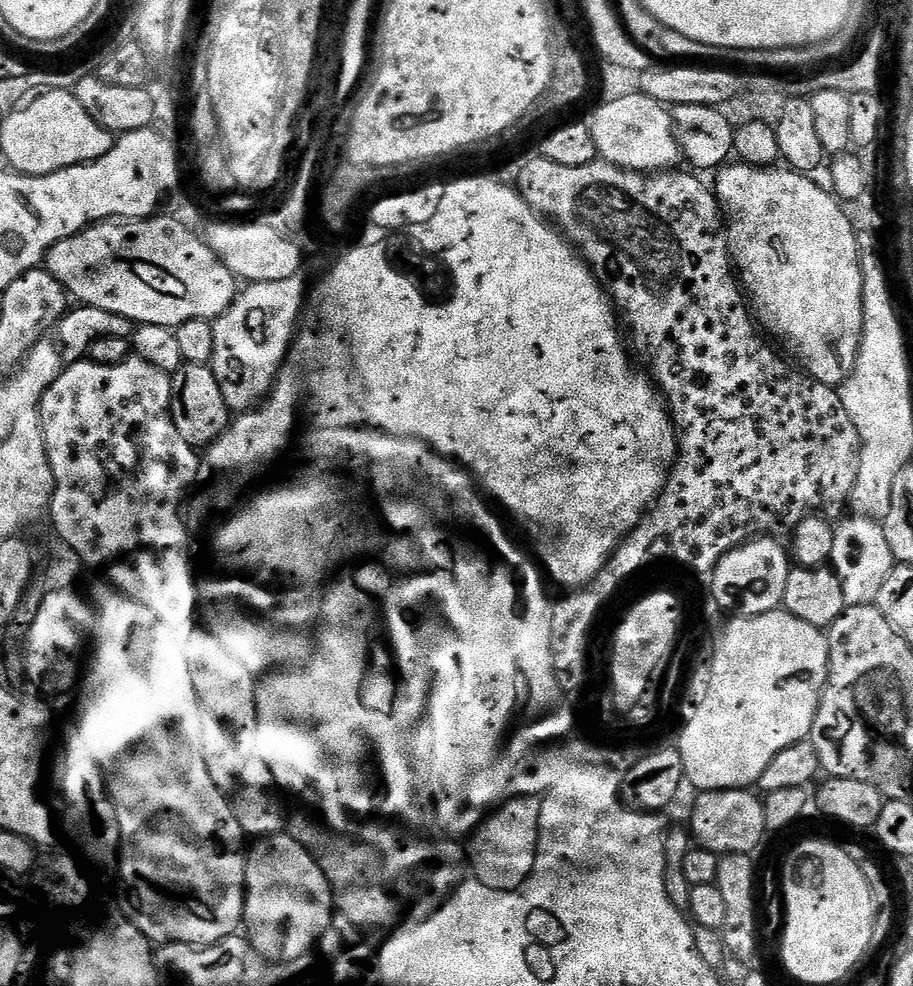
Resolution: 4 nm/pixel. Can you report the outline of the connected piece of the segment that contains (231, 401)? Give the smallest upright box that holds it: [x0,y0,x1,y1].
[210,274,306,409]

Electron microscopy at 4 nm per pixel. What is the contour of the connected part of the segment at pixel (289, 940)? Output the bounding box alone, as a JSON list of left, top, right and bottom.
[244,835,333,966]

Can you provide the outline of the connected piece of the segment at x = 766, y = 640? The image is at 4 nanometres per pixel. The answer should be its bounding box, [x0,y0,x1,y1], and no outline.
[678,610,828,792]

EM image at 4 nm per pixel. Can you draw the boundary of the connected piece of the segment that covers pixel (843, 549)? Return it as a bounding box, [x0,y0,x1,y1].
[830,514,896,607]

